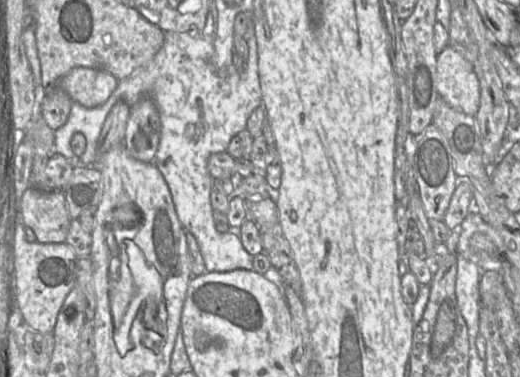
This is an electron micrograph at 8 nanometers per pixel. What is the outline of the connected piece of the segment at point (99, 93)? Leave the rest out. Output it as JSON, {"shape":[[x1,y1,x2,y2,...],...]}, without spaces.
{"shape":[[75,67,61,77,53,87,60,87,72,102,94,108,105,103,118,86,111,73,88,67]]}

